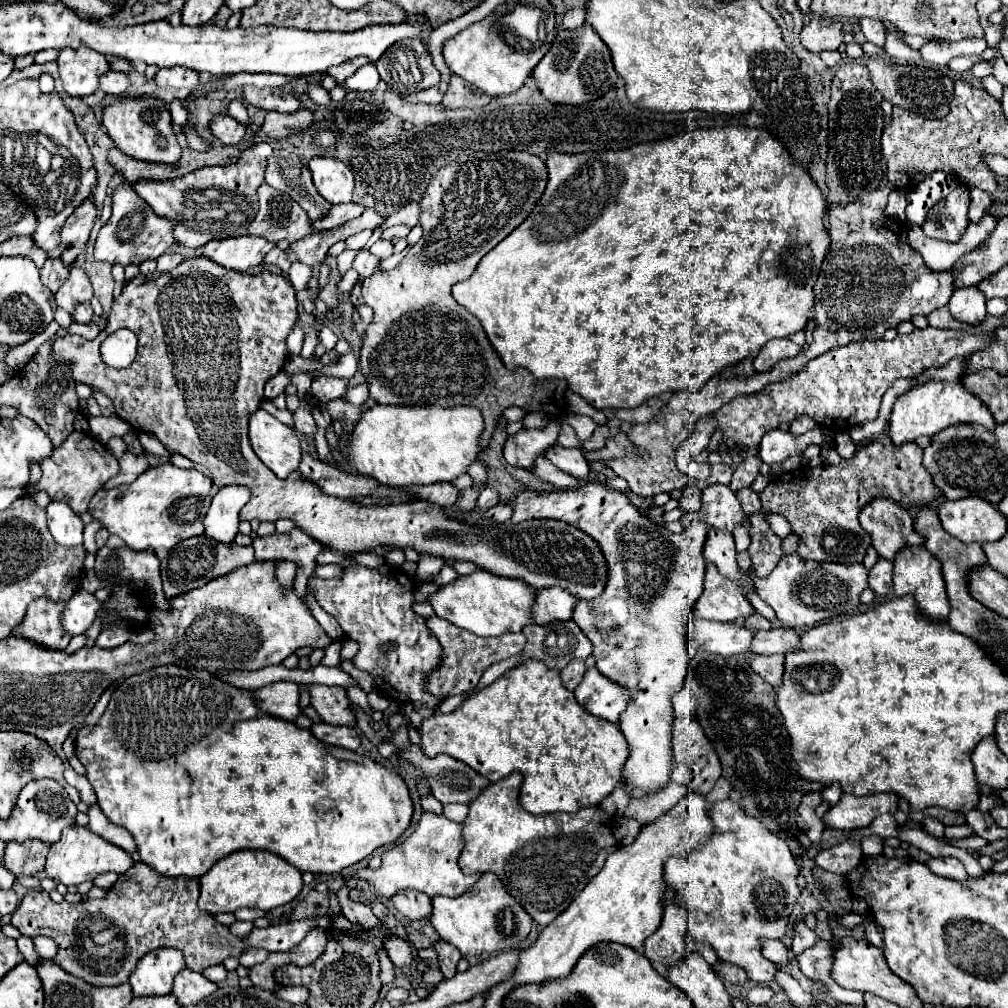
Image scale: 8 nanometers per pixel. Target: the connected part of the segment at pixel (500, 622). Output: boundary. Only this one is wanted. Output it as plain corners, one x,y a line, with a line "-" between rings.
474,570
472,574
458,576
454,582
444,584
438,592
428,596
436,616
468,630
476,636
502,636
504,632
522,632
524,626
532,624
532,598
534,588
522,580
502,578
486,570

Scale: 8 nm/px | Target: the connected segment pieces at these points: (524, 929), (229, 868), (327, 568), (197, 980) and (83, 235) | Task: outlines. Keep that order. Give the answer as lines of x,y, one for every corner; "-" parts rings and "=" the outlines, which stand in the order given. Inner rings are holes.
490,872
484,874
478,884
474,884
458,898
436,896
432,900
432,906
434,910
430,922
434,930
444,942
454,944
466,958
520,948
528,942
528,934
532,930
532,918
528,916
528,912
524,912
524,908
520,908
520,904
512,896
508,896
500,878
=
238,850
218,860
210,872
200,878
198,906
208,914
236,912
238,908
260,908
272,910
288,904
302,890
302,874
280,856
266,850
=
318,565
314,569
314,574
322,579
331,579
340,577
342,575
343,568
338,565
=
184,968
176,978
174,978
174,990
172,994
176,996
180,1006
188,1006
188,1004
196,1004
202,998
210,996
218,986
210,980
206,980
202,974
192,972
188,968
=
84,200
84,204
80,204
72,216
68,216
60,236
60,250
62,250
62,262
66,266
70,266
72,262
76,262
76,258
86,250
86,242
88,242
88,234
92,230
92,224
96,220
96,206
92,204
92,200

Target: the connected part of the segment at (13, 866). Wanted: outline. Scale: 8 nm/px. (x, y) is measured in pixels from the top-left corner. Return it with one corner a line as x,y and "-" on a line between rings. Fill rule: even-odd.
26,840
26,842
8,842
6,844
6,868
14,872
14,876
22,874
36,874
44,868
44,860
48,854
48,844
40,840

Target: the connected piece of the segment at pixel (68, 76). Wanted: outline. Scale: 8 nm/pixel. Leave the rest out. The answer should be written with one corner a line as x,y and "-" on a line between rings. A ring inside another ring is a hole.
64,48
58,56
58,72
64,90
70,96
84,98
92,94
98,88
98,68
102,68
102,74
110,70
108,60
92,52
92,48

